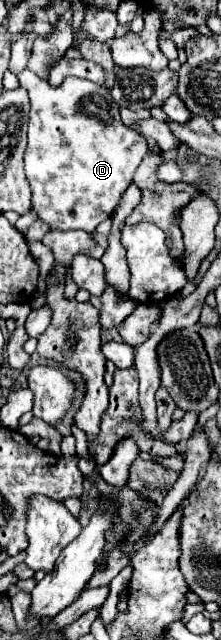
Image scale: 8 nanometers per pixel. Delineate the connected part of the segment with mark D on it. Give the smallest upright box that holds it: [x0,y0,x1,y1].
[17,68,147,233]

